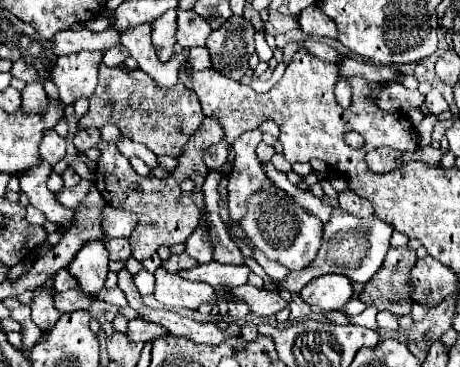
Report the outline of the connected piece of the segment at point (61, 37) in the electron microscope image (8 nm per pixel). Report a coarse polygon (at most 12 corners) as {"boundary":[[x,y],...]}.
{"boundary":[[66,29],[52,37],[58,57],[78,51],[108,51],[120,45],[120,31]]}

